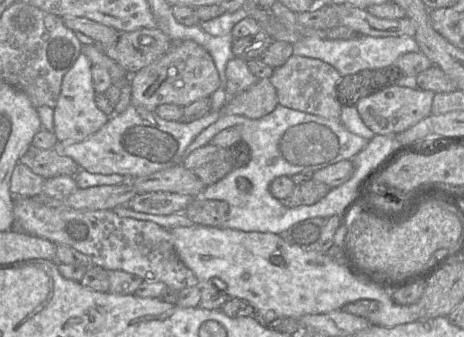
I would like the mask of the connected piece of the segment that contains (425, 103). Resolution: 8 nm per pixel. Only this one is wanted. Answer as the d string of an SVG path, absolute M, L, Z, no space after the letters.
M391 85L359 99L356 108L364 124L375 135L396 135L431 115L434 96L431 90Z

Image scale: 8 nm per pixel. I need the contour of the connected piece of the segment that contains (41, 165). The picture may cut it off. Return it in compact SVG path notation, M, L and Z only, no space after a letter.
M30 145L21 155L19 163L45 179L61 175L74 177L80 169L72 158L59 151L58 146L43 150Z

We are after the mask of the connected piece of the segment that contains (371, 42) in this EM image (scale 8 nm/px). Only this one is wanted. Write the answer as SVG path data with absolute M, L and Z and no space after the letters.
M357 35L354 38L346 40L303 36L300 41L292 45L293 55L322 60L333 66L342 77L355 74L361 70L379 69L393 65L401 55L420 51L417 41L411 36L373 37Z

